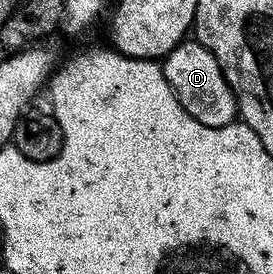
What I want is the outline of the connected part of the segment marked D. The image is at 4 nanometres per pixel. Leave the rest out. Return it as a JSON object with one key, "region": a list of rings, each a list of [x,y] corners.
{"region":[[[193,39],[181,41],[161,62],[161,67],[171,91],[176,94],[178,103],[188,115],[192,115],[196,121],[204,123],[210,129],[224,129],[235,124],[238,100],[234,97],[232,87],[228,87],[228,79],[224,79],[220,63],[216,63],[208,47]]]}

